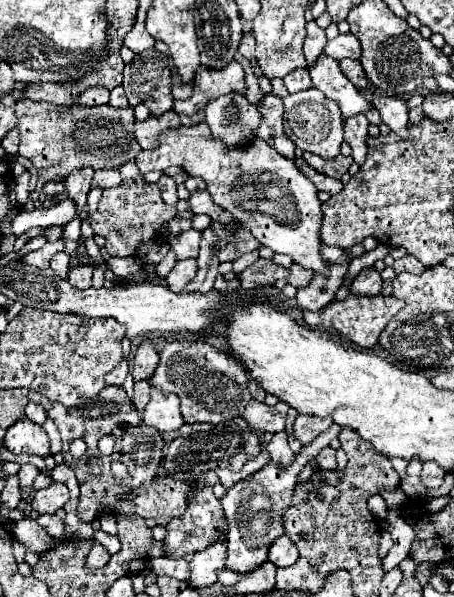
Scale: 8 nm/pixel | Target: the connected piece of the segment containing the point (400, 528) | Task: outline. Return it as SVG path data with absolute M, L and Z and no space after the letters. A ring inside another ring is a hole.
M390 511L386 517L388 525L390 525L390 535L394 539L394 547L390 549L390 553L382 559L382 567L384 571L390 571L394 567L398 567L398 563L402 559L406 559L410 555L410 545L414 541L414 531L412 527L400 517L400 513Z

